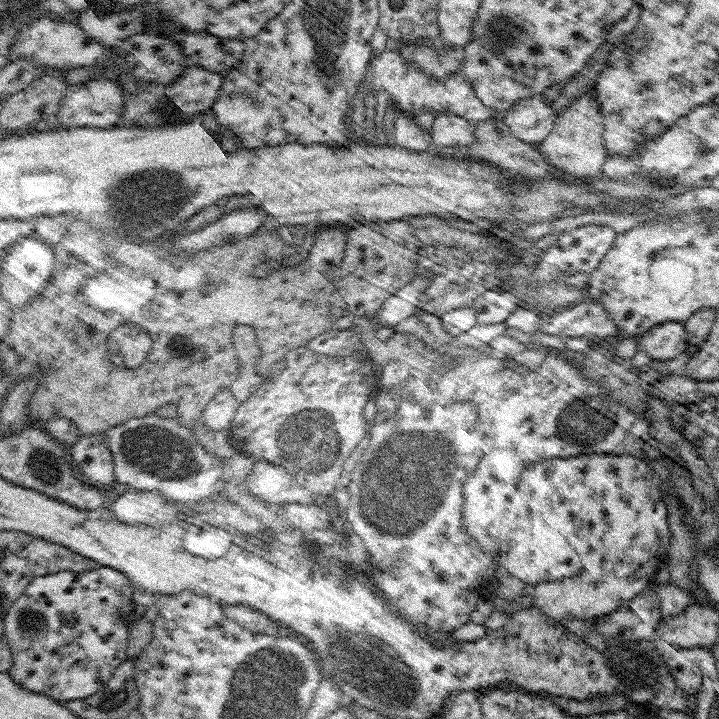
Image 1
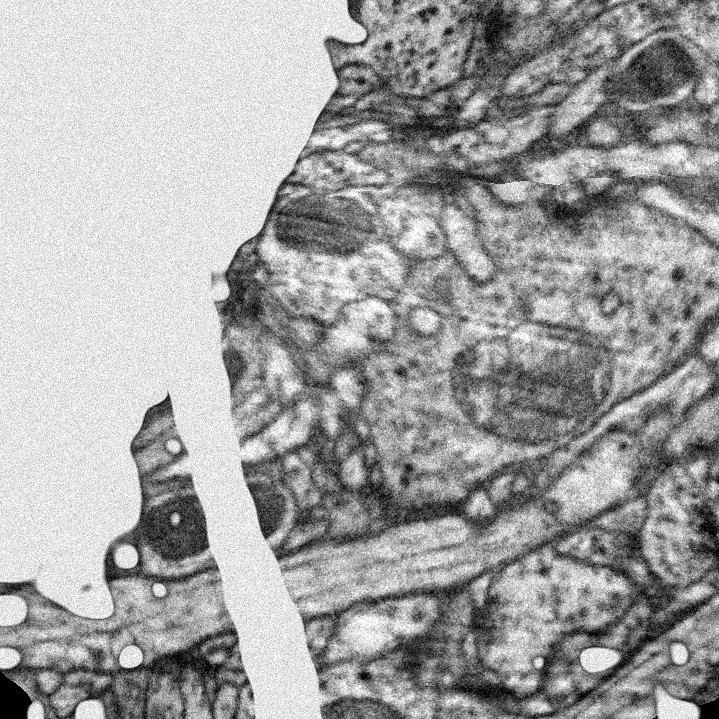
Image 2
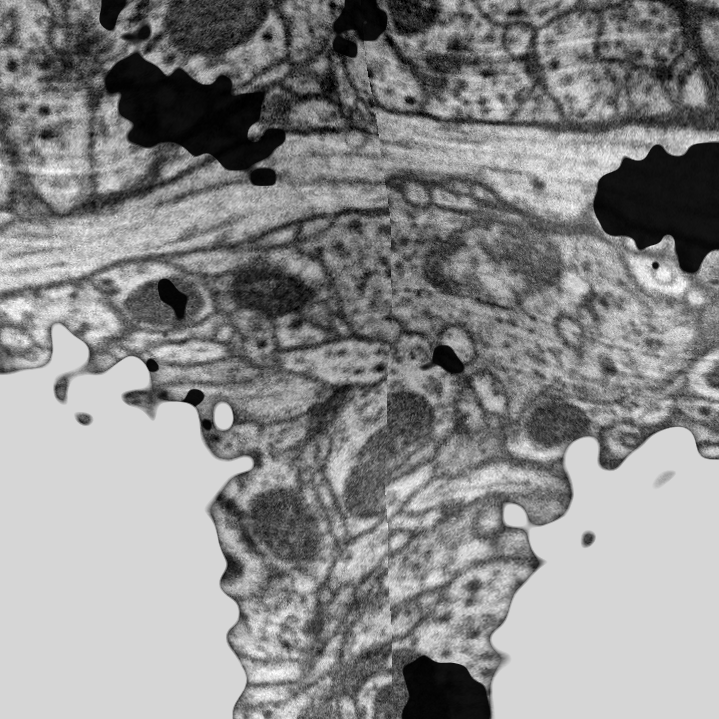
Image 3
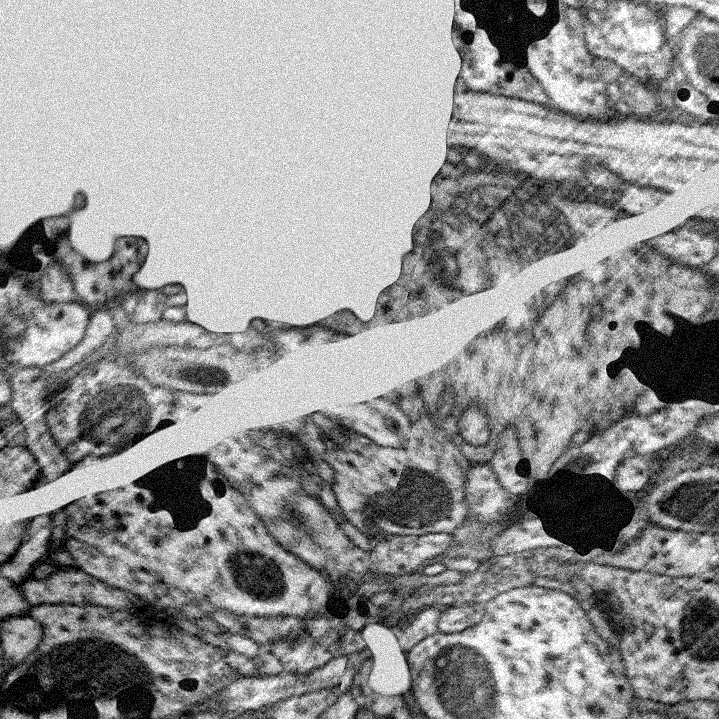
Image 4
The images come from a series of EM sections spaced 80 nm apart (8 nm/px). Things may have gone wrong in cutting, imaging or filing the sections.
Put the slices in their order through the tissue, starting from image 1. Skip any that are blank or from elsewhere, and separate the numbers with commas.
1, 3, 4, 2

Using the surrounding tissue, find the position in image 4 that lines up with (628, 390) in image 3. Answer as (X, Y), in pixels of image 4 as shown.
(636, 401)

